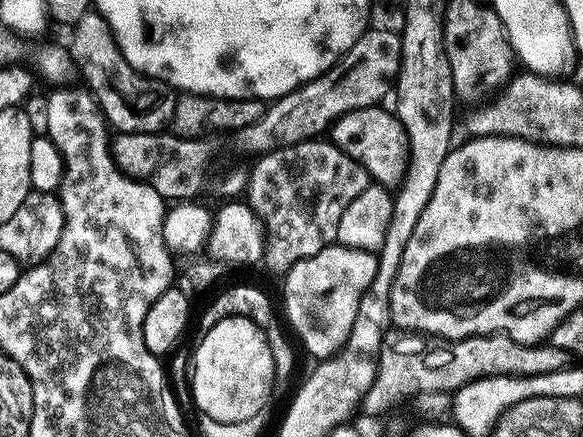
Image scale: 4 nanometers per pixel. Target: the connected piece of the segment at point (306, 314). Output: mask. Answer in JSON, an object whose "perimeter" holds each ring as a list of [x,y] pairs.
{"perimeter":[[[333,243],[329,248],[320,250],[320,254],[312,254],[312,258],[304,258],[296,262],[284,274],[286,285],[282,288],[282,300],[286,303],[286,320],[294,327],[302,344],[314,358],[329,358],[339,352],[352,330],[352,322],[356,318],[356,306],[360,306],[360,298],[364,298],[364,290],[376,276],[377,255],[373,252],[346,248],[340,243]]]}

